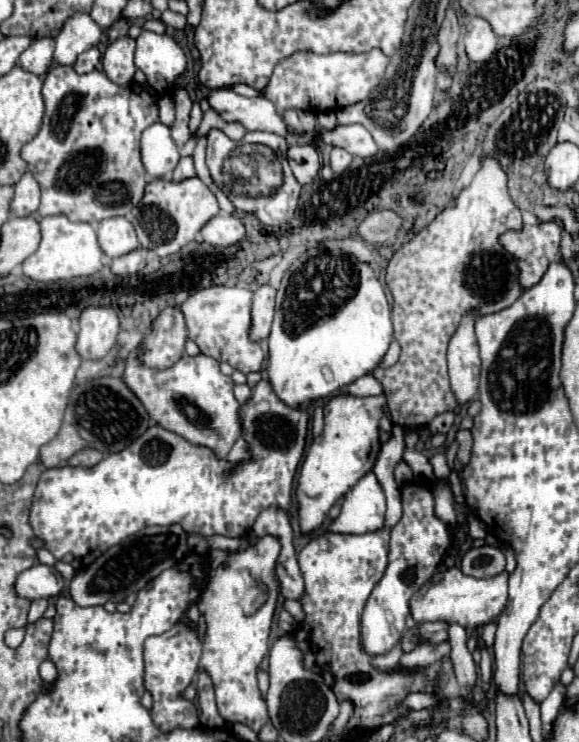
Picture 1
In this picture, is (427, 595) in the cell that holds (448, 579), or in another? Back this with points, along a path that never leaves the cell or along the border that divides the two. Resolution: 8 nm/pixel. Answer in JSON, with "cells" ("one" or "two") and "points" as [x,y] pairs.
{"cells":"one","points":[[442,590]]}

